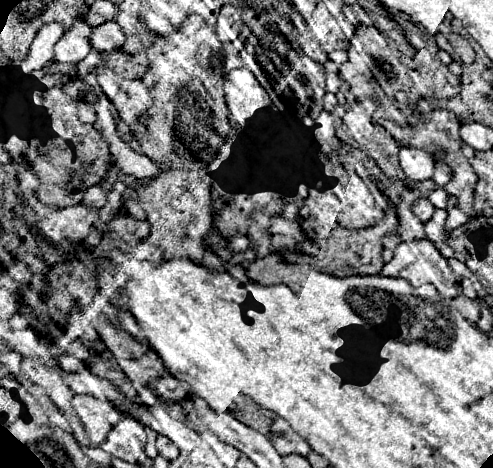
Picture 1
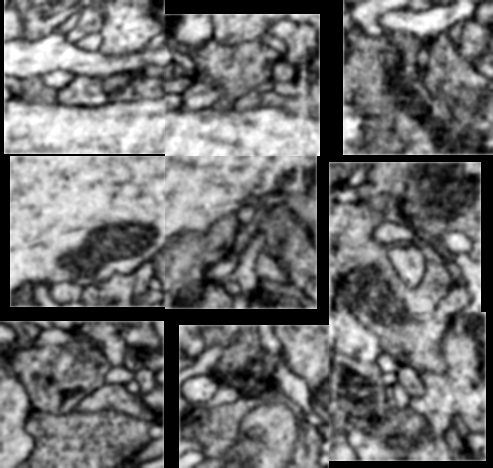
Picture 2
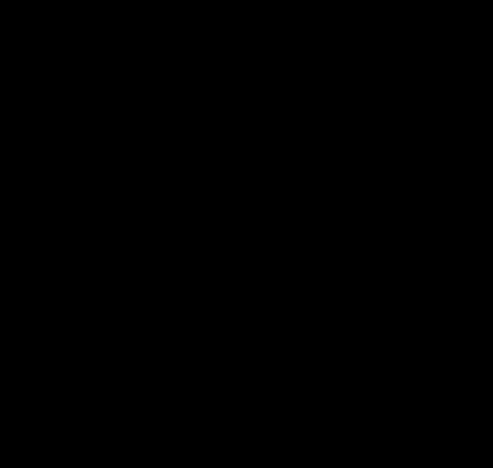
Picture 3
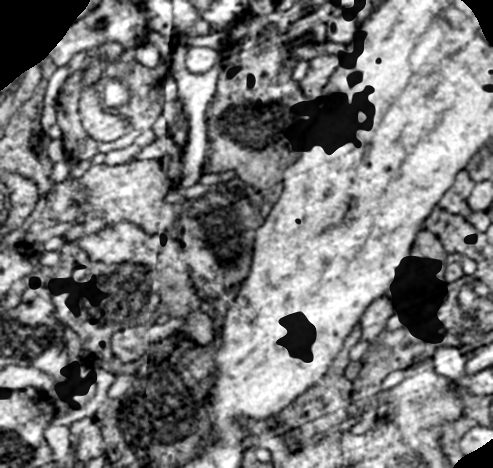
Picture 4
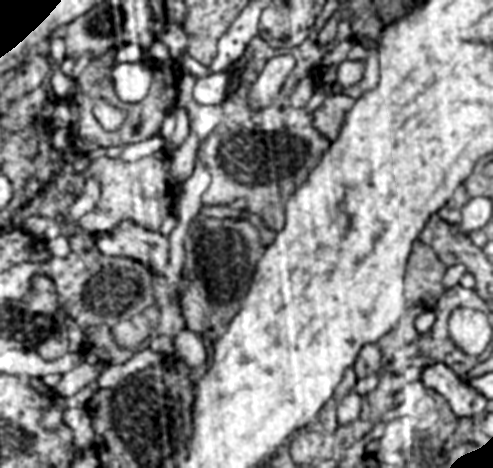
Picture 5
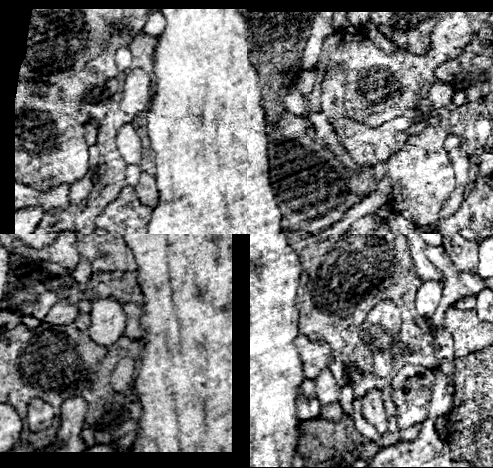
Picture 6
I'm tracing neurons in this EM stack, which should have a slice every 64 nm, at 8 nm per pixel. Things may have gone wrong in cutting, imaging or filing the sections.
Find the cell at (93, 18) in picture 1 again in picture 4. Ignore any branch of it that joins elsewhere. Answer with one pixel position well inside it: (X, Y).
(8, 377)

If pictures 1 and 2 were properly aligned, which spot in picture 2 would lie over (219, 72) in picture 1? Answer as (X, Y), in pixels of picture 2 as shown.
(391, 345)

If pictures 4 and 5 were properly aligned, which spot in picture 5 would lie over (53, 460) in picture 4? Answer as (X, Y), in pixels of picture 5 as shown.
(43, 448)

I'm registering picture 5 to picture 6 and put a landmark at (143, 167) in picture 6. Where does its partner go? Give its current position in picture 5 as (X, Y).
(353, 384)

